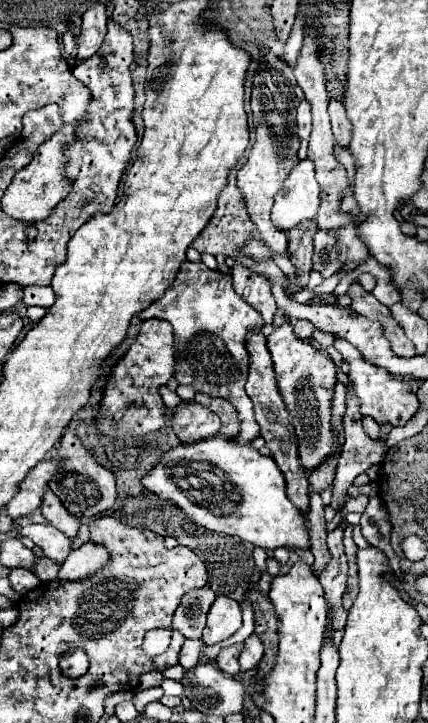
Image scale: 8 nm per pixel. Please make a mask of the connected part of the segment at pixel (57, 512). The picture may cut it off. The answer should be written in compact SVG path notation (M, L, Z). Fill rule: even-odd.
M46 492L44 494L44 500L42 500L42 506L40 506L44 518L54 526L58 528L60 532L64 532L70 540L78 536L78 528L80 528L80 520L76 516L72 516L60 500L56 500L54 492Z

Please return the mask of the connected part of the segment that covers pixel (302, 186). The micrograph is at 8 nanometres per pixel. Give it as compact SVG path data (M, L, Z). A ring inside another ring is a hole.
M304 158L290 172L290 176L284 180L284 186L274 198L272 222L276 228L290 230L308 218L316 218L316 210L320 206L318 194L320 188L316 182L314 162L310 158Z

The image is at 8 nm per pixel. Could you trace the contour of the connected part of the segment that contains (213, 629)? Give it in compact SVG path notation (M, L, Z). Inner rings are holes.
M218 596L208 612L208 624L204 628L204 644L222 642L242 626L242 610L234 598Z

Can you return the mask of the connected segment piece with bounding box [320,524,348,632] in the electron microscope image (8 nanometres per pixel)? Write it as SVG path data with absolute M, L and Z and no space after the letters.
M338 524L336 530L328 534L328 550L332 554L330 564L320 574L320 584L324 586L324 598L330 606L330 618L332 618L332 630L342 630L346 624L346 610L342 606L342 594L346 590L346 556L342 548L342 526Z

